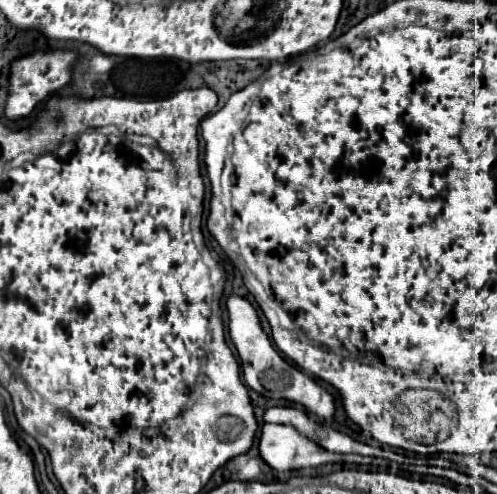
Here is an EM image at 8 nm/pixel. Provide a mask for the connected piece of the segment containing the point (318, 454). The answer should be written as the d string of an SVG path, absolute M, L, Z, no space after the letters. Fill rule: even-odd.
M265 424L259 440L261 458L275 470L315 468L337 460L337 454L321 448L299 430L285 424Z

